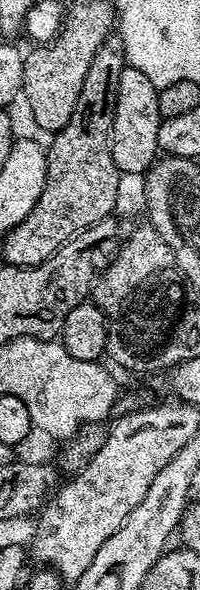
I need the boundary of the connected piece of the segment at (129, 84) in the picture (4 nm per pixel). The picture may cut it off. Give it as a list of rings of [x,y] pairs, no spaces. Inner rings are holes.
[[[126,65],[123,74],[119,77],[111,146],[113,160],[121,174],[144,176],[158,158],[157,138],[162,121],[159,113],[158,90],[155,85],[151,85],[151,81],[147,81],[144,73],[139,73],[139,69],[134,67]]]

